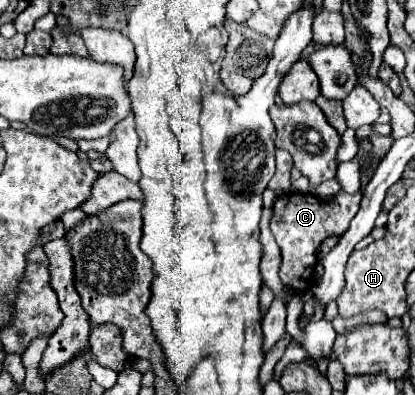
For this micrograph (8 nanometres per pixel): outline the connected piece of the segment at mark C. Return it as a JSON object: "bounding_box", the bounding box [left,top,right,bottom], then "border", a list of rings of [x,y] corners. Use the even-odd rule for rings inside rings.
{"bounding_box":[270,191,362,291],"border":[[[340,191],[336,195],[334,203],[326,203],[316,195],[310,193],[288,193],[280,195],[274,201],[274,213],[270,221],[270,229],[276,237],[276,243],[282,251],[282,265],[280,265],[280,279],[286,287],[294,291],[304,291],[312,283],[314,267],[316,267],[316,249],[318,245],[330,237],[330,235],[342,235],[354,215],[360,209],[360,199],[362,193],[358,191],[356,195],[348,195]]]}

